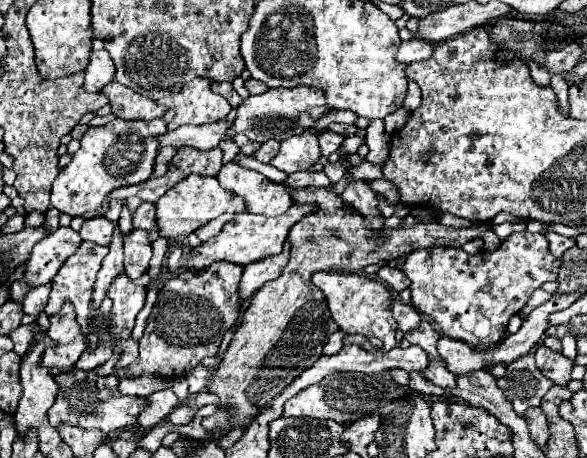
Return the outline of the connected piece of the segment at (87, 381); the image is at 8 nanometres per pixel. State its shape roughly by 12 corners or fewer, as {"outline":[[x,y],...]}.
{"outline":[[56,375],[50,423],[112,435],[150,405],[118,391],[118,377]]}

